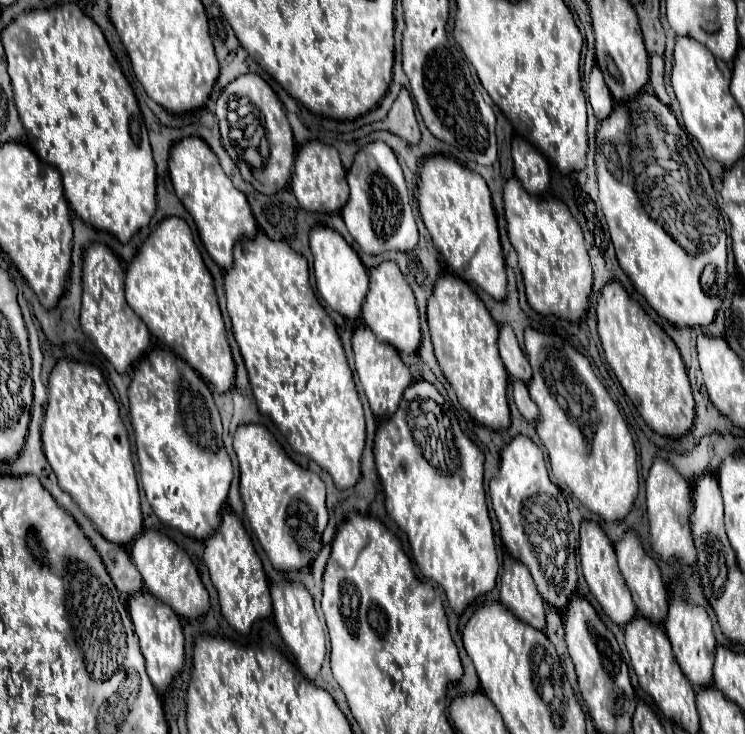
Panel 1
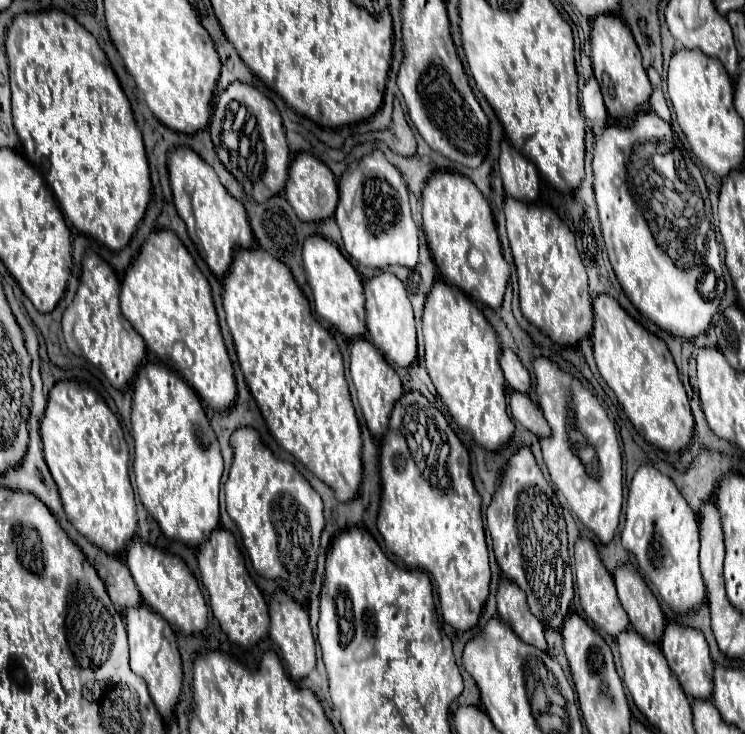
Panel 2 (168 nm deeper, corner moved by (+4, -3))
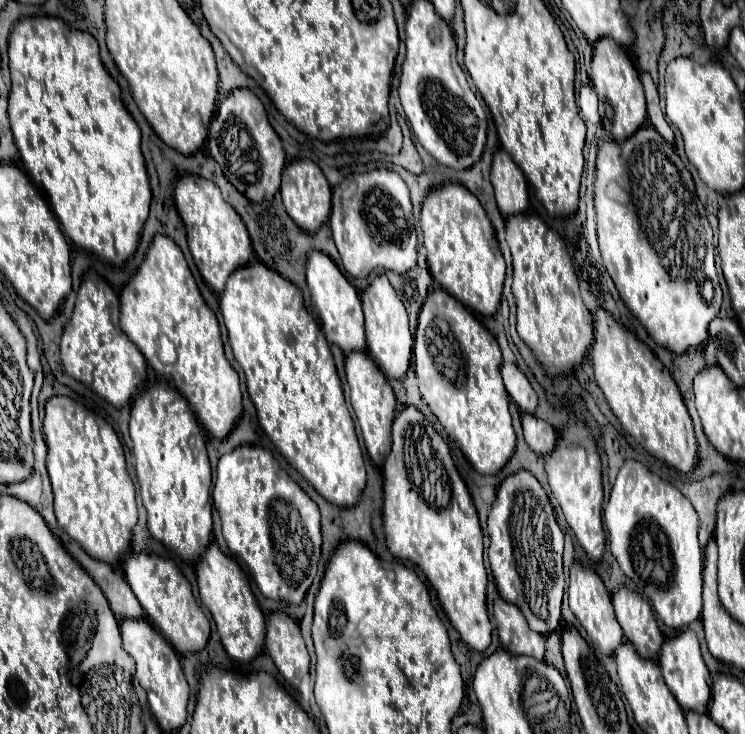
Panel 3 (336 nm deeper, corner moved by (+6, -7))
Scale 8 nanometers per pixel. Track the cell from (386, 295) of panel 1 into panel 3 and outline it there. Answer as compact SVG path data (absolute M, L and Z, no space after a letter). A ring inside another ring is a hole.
M377 276L369 288L361 294L363 302L363 314L365 314L365 332L367 332L367 352L373 358L373 362L385 372L387 378L401 380L405 372L409 370L411 362L411 348L413 348L413 336L409 332L409 320L405 306L393 286L389 284L387 276Z

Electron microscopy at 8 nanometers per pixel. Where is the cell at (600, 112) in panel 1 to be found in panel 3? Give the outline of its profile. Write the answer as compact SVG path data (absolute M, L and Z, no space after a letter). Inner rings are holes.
M587 84L579 90L579 98L577 98L577 106L581 110L581 114L593 122L593 124L599 124L599 110L597 110L597 94L595 90Z

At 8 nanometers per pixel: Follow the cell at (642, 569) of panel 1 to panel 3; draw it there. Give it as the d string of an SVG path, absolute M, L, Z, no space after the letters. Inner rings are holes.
M623 586L613 594L613 606L617 622L621 624L625 638L635 646L637 654L657 660L663 644L663 634L659 632L649 602Z

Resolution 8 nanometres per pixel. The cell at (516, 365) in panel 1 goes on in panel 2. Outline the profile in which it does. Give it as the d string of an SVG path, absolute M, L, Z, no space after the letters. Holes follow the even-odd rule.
M503 348L503 350L501 350L499 364L501 364L501 370L503 370L503 374L505 374L507 384L509 384L513 390L517 390L517 392L529 392L529 388L531 388L529 372L525 370L525 366L519 362L517 354L515 354L511 348Z

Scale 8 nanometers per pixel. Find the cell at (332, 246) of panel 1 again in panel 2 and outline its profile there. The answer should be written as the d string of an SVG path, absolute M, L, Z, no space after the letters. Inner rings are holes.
M309 236L307 244L303 244L303 262L307 282L315 296L315 310L321 318L331 322L343 336L357 338L365 334L365 298L363 298L363 282L357 270L349 264L349 260L339 252L337 244L323 236Z

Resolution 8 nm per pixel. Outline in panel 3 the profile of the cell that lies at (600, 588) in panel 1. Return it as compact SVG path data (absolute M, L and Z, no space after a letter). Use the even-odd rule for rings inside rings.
M575 562L571 566L571 572L569 572L567 596L569 596L571 612L581 622L581 626L585 628L585 632L589 636L589 644L593 648L597 648L599 652L603 652L603 654L613 654L615 648L623 642L623 632L621 632L621 626L615 620L611 596L605 590L605 586L603 586L601 578L597 576L597 572L591 570L591 568L583 568L579 562Z

